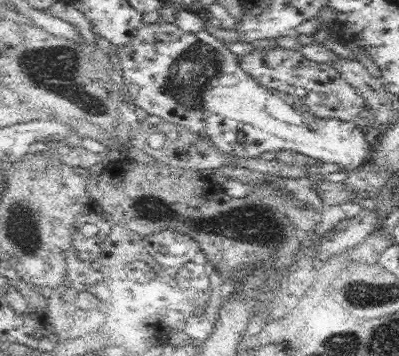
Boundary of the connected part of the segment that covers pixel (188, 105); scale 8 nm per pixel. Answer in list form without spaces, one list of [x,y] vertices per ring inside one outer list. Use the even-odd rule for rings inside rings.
[[[158,19],[152,25],[142,24],[138,28],[135,38],[131,40],[131,43],[120,48],[118,61],[120,63],[120,82],[127,101],[143,107],[143,110],[151,110],[151,114],[163,114],[163,118],[167,119],[167,122],[188,123],[191,130],[202,131],[204,135],[211,138],[211,141],[215,142],[215,146],[218,147],[218,150],[222,151],[224,154],[231,154],[236,158],[259,158],[259,154],[263,154],[265,151],[291,150],[310,157],[312,162],[321,161],[338,164],[339,166],[343,166],[346,171],[355,170],[355,168],[363,166],[363,164],[367,162],[366,159],[372,154],[372,146],[369,144],[370,135],[365,133],[361,127],[357,127],[352,121],[347,122],[339,119],[319,118],[311,114],[310,110],[305,107],[302,101],[297,97],[281,92],[279,92],[279,96],[277,96],[277,92],[273,92],[273,90],[269,92],[269,89],[260,86],[259,82],[255,81],[253,77],[247,75],[247,72],[243,71],[238,56],[232,54],[225,44],[221,43],[217,38],[211,36],[211,34],[208,34],[204,30],[197,32],[197,34],[183,33],[174,23],[164,22],[162,19]],[[299,108],[303,108],[305,112],[299,114]]]

